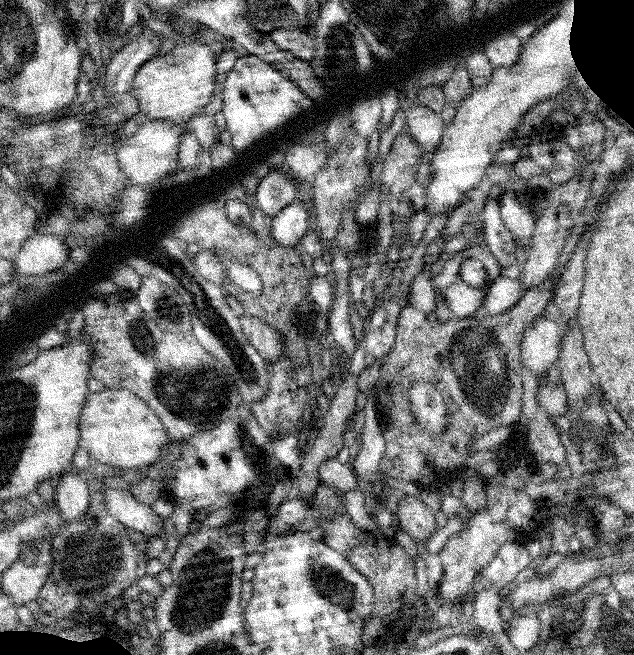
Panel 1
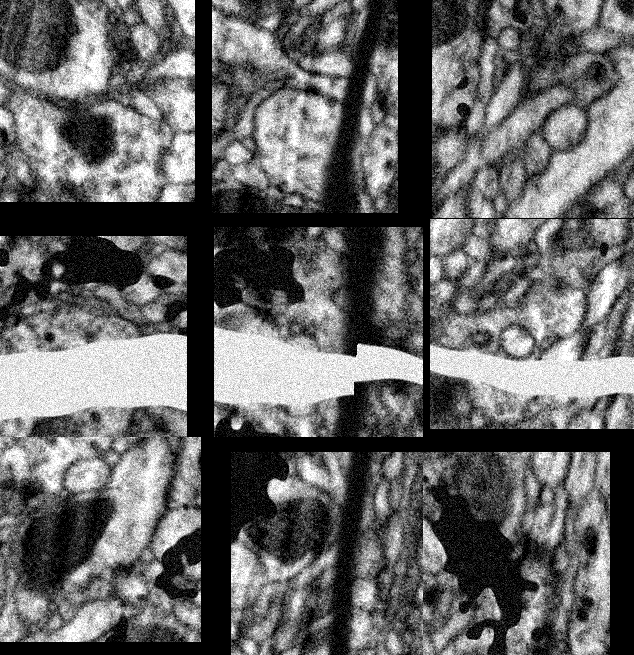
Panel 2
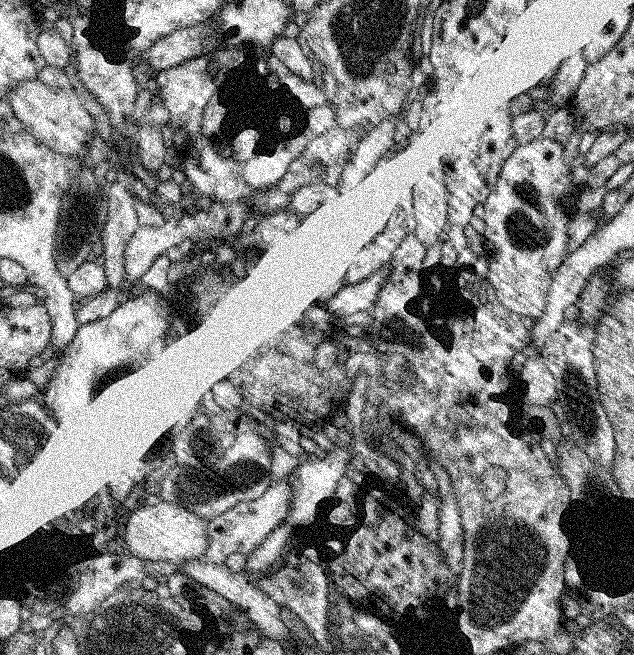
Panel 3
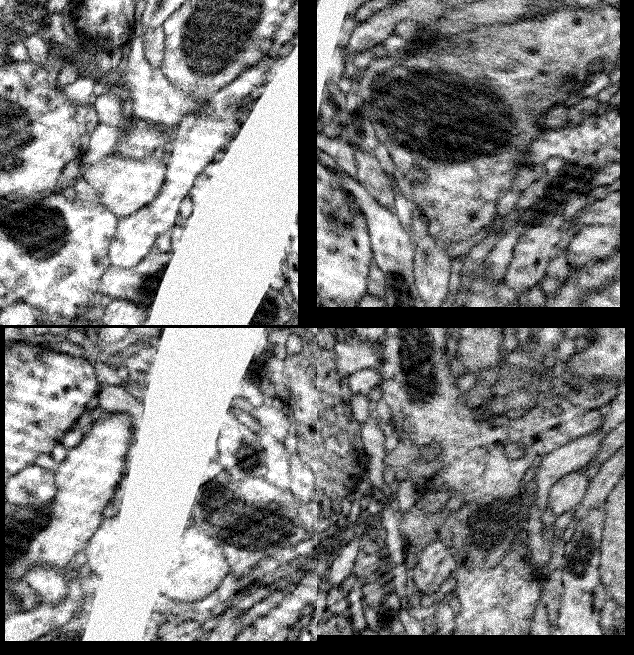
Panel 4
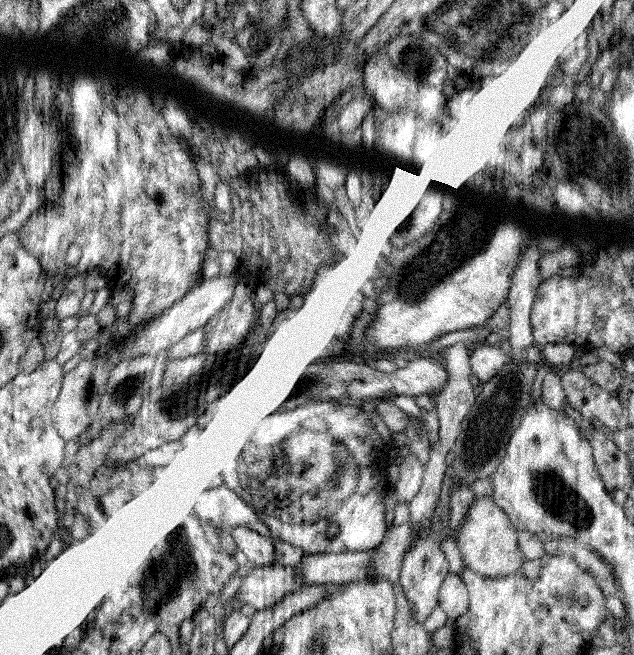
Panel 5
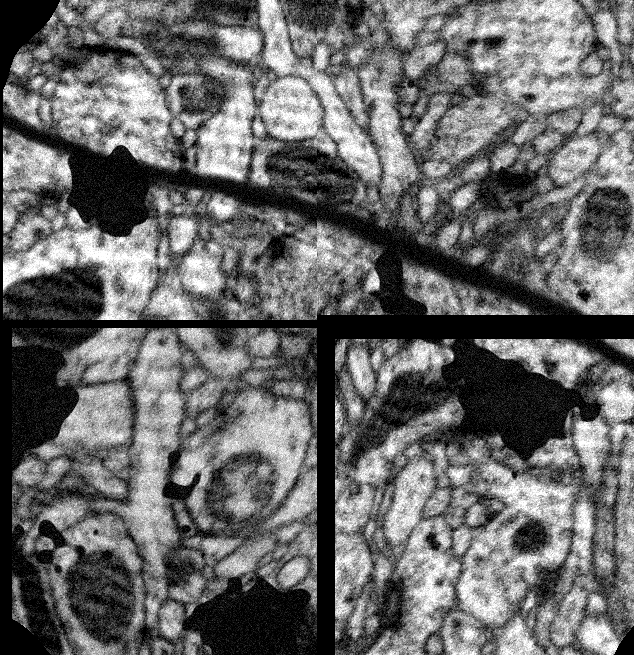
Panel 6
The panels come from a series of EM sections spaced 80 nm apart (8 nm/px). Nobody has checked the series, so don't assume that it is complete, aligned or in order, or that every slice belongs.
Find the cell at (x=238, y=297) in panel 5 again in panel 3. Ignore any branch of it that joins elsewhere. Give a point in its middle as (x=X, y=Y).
(x=278, y=233)

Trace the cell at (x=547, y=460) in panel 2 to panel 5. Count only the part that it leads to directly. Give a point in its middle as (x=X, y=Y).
(x=37, y=146)

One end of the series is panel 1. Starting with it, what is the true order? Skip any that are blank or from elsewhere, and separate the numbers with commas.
1, 2, 4, 6, 3, 5

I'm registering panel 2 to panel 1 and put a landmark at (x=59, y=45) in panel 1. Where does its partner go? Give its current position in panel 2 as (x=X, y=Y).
(x=98, y=42)

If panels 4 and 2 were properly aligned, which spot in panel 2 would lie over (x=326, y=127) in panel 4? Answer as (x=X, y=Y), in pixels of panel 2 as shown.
(x=325, y=45)

